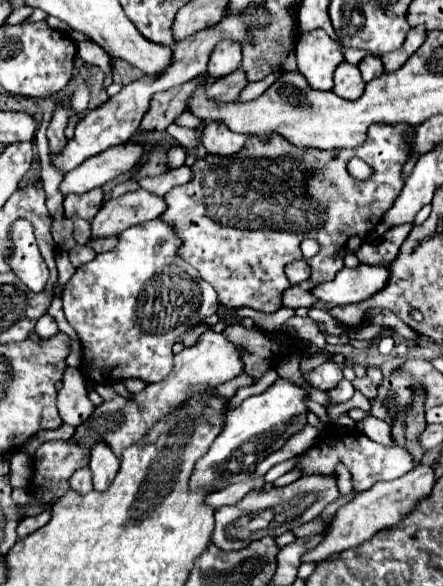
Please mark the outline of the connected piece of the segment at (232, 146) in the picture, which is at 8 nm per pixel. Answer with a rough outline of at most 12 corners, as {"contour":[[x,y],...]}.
{"contour":[[221,122],[201,130],[209,154],[237,154],[245,134],[235,134]]}

